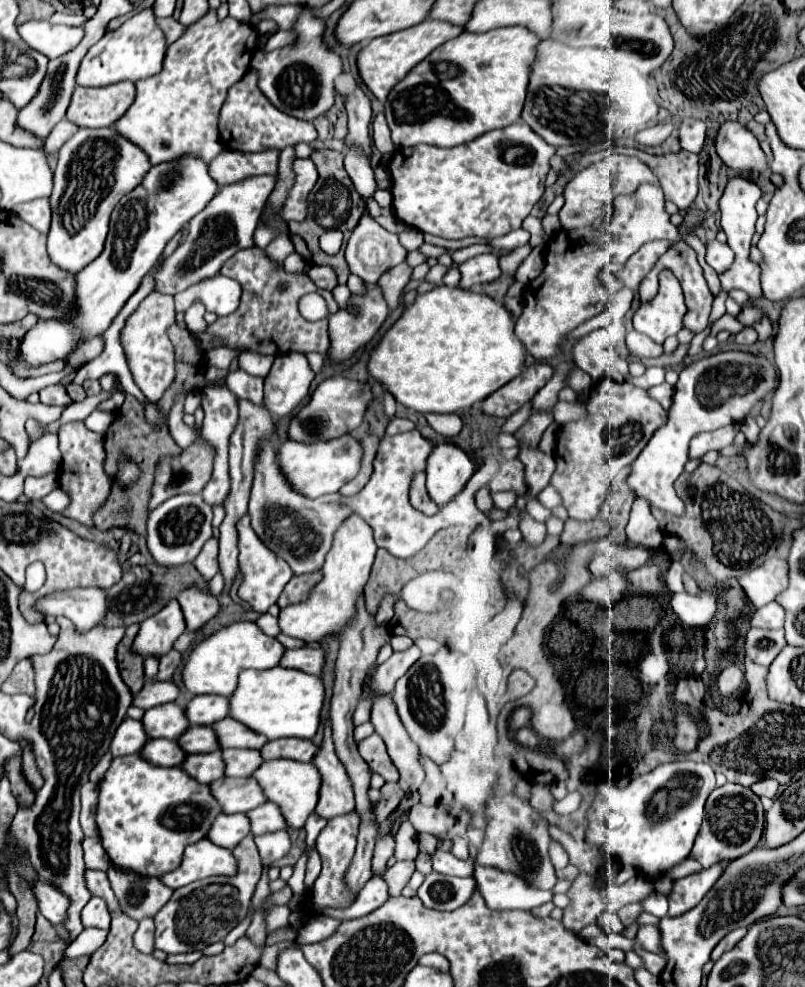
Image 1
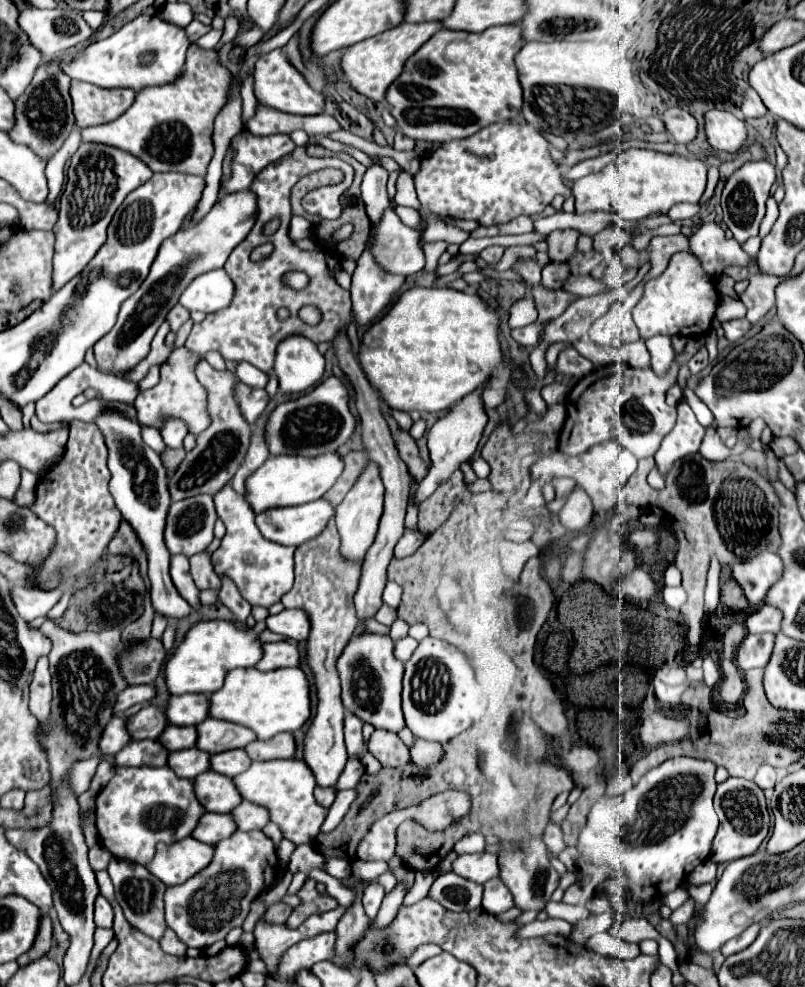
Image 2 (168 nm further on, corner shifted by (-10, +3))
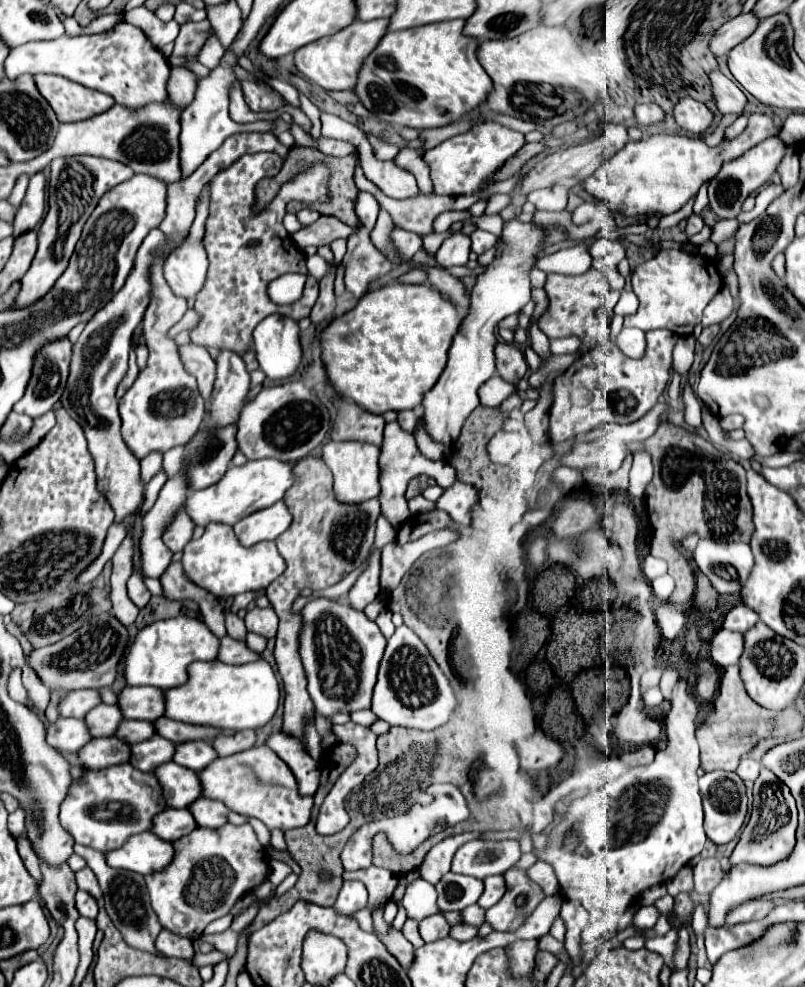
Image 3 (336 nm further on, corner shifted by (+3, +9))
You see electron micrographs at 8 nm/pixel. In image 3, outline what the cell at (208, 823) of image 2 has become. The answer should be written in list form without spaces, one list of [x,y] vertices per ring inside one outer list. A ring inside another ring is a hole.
[[[168,808],[154,818],[154,826],[150,828],[150,832],[166,842],[172,842],[176,838],[182,838],[184,834],[190,834],[194,828],[196,828],[196,822],[186,808],[182,810]]]

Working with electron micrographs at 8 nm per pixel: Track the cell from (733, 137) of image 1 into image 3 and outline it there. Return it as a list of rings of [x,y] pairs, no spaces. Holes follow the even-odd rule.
[[[682,98],[674,106],[674,120],[680,128],[692,132],[692,134],[704,134],[706,128],[712,124],[712,112],[692,98]]]

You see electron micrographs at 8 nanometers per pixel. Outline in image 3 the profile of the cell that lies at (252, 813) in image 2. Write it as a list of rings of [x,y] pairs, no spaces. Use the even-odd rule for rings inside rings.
[[[198,798],[198,802],[194,802],[194,806],[188,806],[188,810],[190,810],[190,814],[194,814],[194,820],[198,822],[198,826],[218,828],[218,826],[226,824],[228,808],[222,802]]]

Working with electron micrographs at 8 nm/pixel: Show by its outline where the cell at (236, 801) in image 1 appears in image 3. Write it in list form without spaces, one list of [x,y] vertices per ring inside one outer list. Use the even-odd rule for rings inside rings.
[[[164,762],[154,774],[158,782],[162,782],[162,794],[166,794],[166,804],[170,808],[188,808],[188,804],[200,798],[200,780],[194,770]]]

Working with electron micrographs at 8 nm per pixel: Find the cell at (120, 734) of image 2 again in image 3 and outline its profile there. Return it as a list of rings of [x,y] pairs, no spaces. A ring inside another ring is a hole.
[[[58,718],[58,722],[46,726],[46,744],[62,754],[76,752],[90,740],[86,724],[78,718]]]

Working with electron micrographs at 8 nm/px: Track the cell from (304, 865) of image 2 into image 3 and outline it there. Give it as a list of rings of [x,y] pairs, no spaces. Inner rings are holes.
[[[376,866],[358,870],[358,872],[344,872],[344,878],[362,880],[362,884],[368,888],[367,908],[371,912],[378,905],[384,906],[392,898],[392,892],[398,884],[398,880],[390,872],[386,872],[384,868],[376,868]]]

